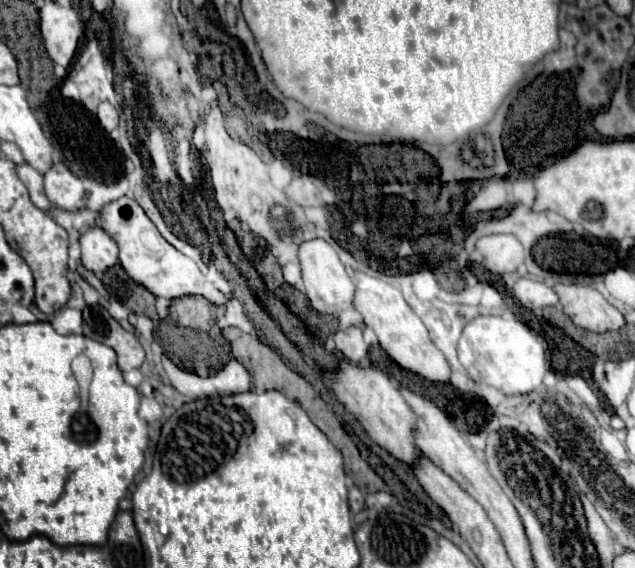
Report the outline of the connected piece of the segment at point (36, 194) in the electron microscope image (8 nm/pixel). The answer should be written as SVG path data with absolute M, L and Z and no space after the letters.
M18 165L18 169L16 169L16 171L18 171L18 177L22 179L22 183L26 185L28 193L30 193L32 203L34 203L40 211L50 213L54 207L52 207L52 203L48 201L48 197L44 195L42 175L40 175L34 167L30 167L30 165Z

